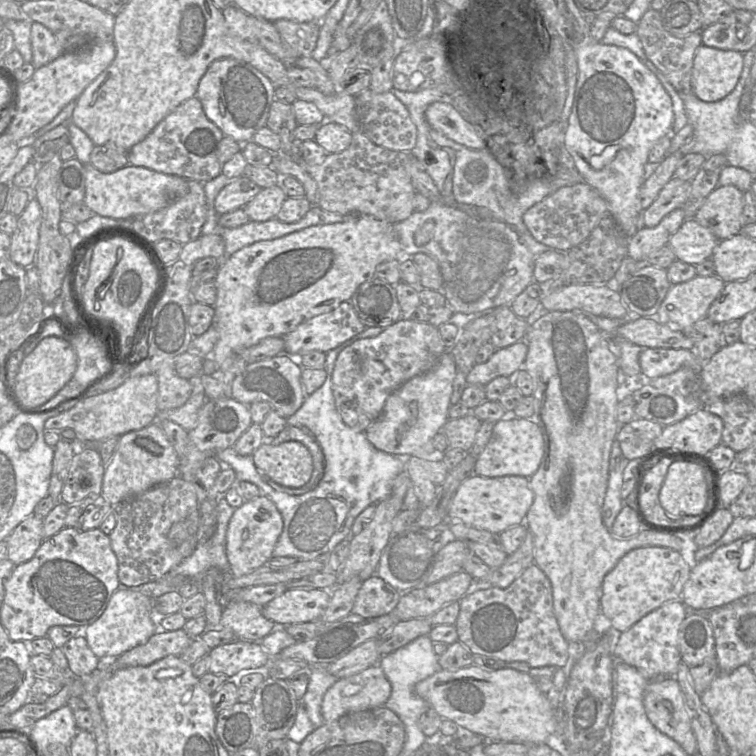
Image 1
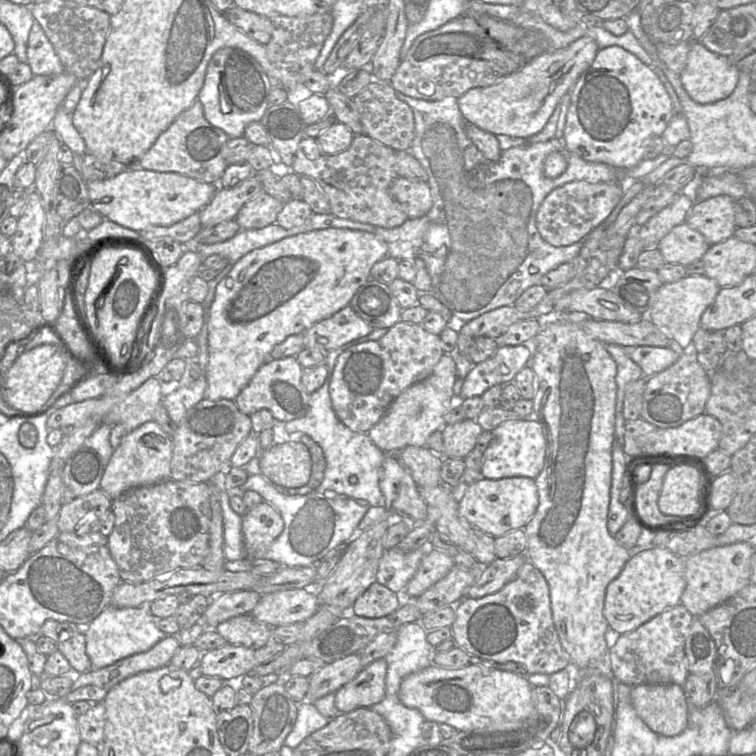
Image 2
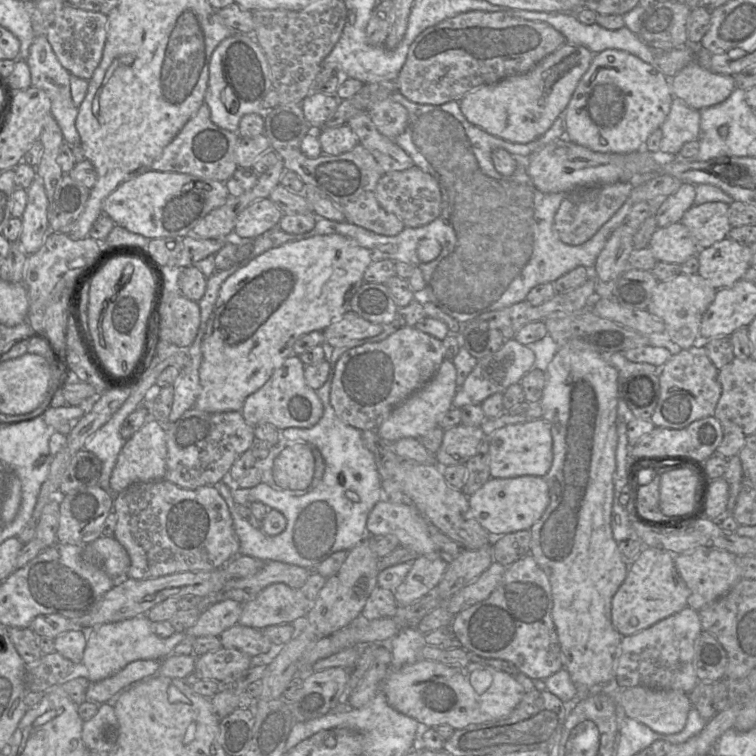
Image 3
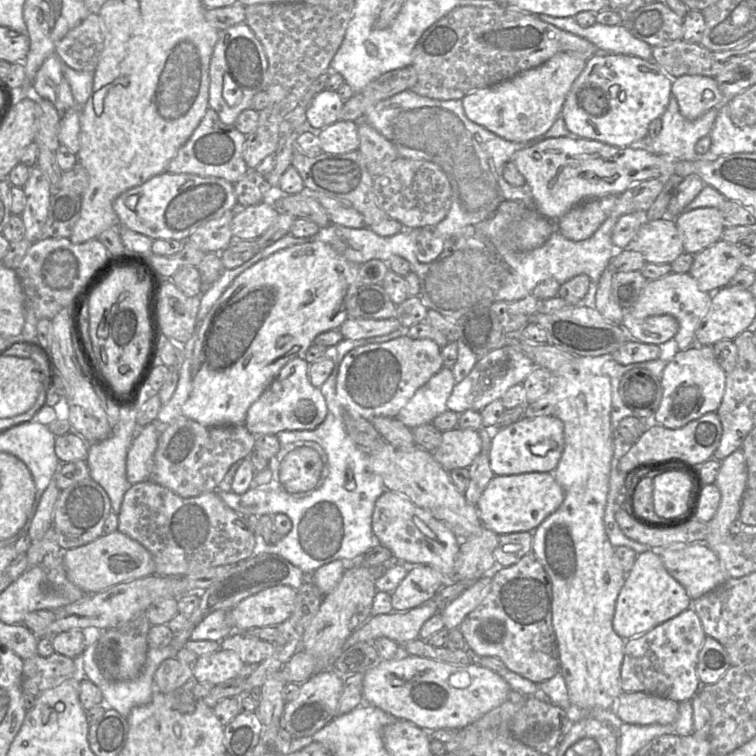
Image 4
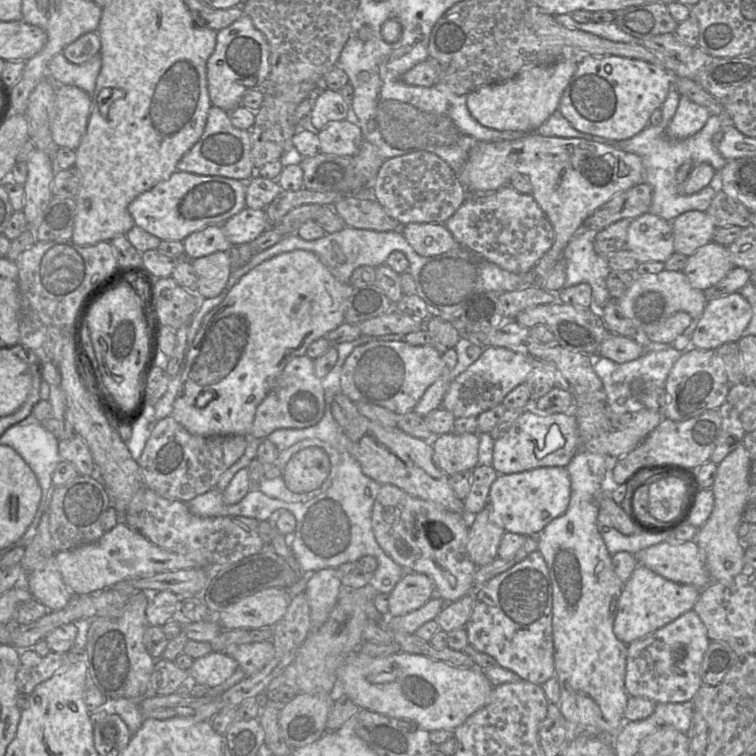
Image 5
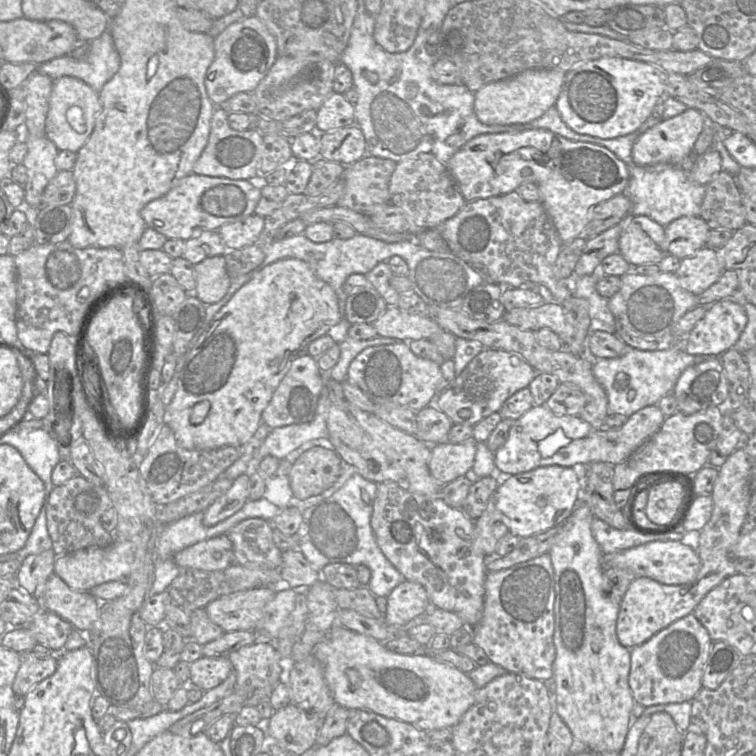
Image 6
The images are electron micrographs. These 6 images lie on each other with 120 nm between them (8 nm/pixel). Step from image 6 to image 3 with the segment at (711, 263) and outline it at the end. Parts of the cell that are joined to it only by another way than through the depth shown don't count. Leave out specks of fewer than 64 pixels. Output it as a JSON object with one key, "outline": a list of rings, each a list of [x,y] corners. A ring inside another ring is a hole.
{"outline":[[[727,237],[712,246],[700,249],[698,274],[708,280],[715,289],[730,287],[742,280],[751,266],[751,251]]]}

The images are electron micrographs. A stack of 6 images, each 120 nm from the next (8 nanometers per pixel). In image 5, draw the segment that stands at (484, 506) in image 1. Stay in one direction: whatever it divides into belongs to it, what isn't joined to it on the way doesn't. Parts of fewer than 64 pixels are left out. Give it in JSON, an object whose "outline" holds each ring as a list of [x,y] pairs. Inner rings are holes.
{"outline":[[[541,467],[519,473],[499,475],[491,485],[488,504],[491,519],[506,532],[524,536],[538,534],[553,519],[563,515],[570,502],[571,480],[566,467]]]}

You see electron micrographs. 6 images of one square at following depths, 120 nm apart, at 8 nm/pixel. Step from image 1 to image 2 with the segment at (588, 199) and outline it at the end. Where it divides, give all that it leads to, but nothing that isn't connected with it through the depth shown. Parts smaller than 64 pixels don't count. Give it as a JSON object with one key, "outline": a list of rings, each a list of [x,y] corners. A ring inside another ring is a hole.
{"outline":[[[573,181],[552,190],[536,213],[536,227],[541,237],[555,247],[569,246],[583,239],[601,225],[620,202],[625,183]]]}

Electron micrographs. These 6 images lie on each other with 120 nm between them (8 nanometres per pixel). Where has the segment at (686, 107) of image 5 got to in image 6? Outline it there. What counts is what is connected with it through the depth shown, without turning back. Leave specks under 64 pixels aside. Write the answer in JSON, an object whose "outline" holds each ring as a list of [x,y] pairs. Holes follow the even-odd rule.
{"outline":[[[687,108],[679,115],[662,120],[637,138],[632,148],[633,162],[640,166],[658,163],[679,165],[690,173],[694,164],[693,147],[706,125],[706,116],[694,108]]]}

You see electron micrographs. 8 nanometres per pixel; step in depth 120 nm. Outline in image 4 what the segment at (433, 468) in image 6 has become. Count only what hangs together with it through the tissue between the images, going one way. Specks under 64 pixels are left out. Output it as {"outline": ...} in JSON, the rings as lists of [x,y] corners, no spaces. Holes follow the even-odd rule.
{"outline":[[[457,426],[442,433],[442,441],[433,455],[444,469],[451,471],[468,468],[481,451],[482,440],[479,431]]]}

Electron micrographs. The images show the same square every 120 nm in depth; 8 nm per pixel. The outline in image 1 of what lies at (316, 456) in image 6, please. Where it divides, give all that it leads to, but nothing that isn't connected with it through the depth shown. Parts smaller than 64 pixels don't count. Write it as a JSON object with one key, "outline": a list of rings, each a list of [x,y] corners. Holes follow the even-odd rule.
{"outline":[[[264,440],[251,456],[254,465],[265,477],[285,487],[305,485],[313,472],[312,456],[299,441],[272,444]]]}

